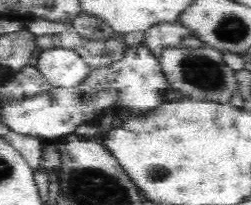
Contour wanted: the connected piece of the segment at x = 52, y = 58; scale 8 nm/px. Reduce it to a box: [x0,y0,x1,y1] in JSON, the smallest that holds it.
[37,48,91,88]

